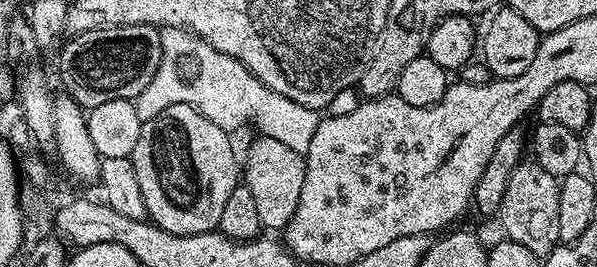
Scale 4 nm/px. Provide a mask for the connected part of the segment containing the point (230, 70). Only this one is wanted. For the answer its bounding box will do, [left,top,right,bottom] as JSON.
[135,26,322,155]

